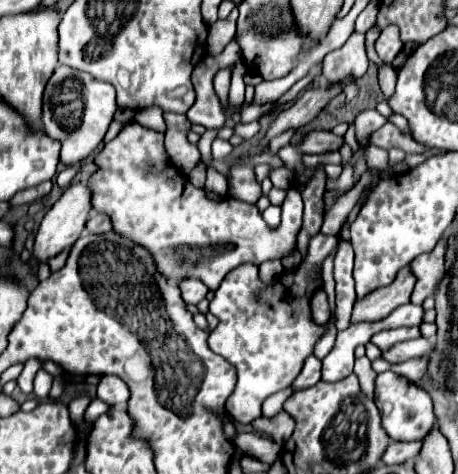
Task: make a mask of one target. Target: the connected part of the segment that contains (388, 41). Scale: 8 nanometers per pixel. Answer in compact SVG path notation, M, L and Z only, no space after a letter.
M389 26L381 32L381 36L375 42L375 50L383 62L391 64L391 60L403 50L403 42L399 40L397 26Z

